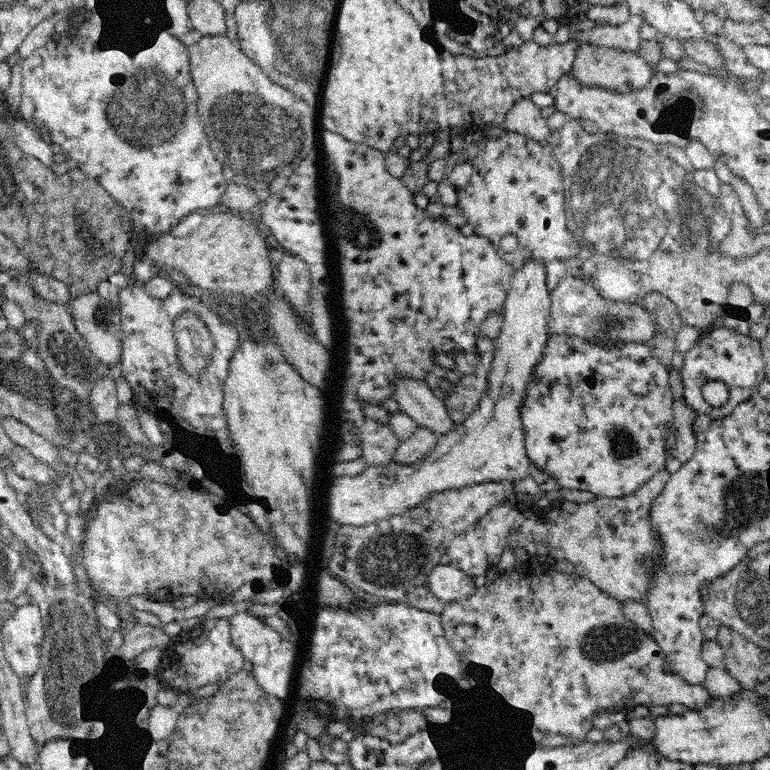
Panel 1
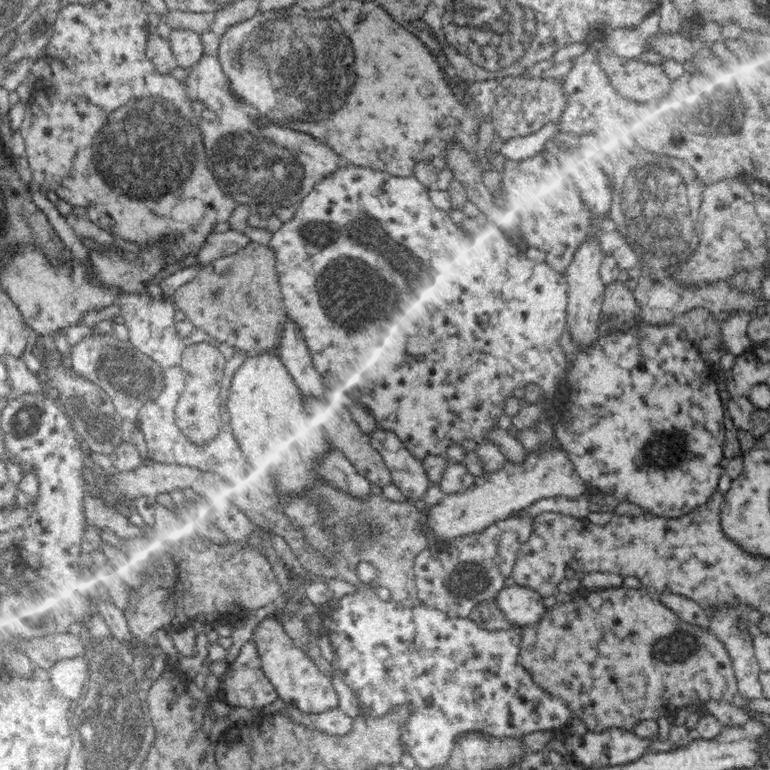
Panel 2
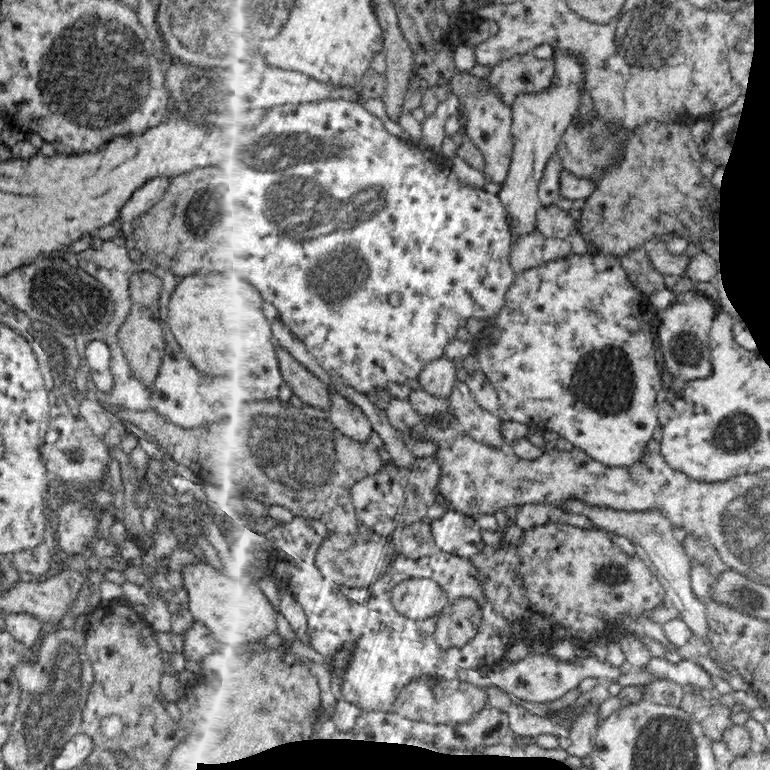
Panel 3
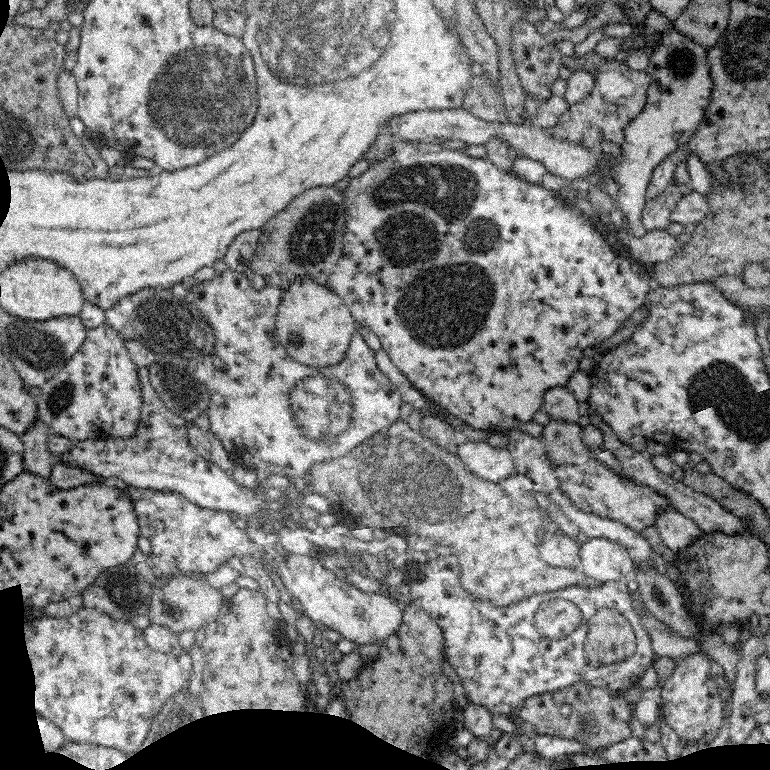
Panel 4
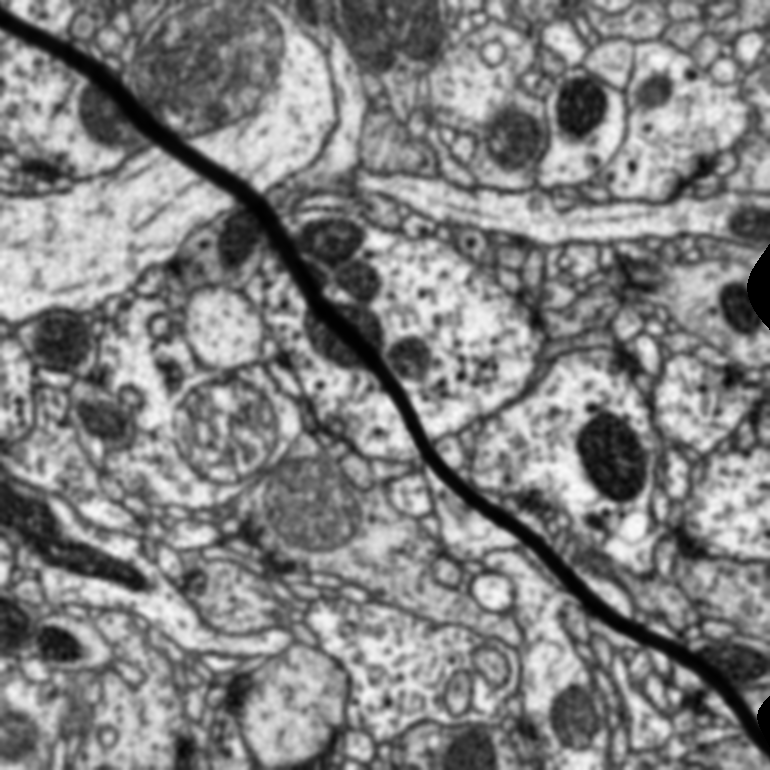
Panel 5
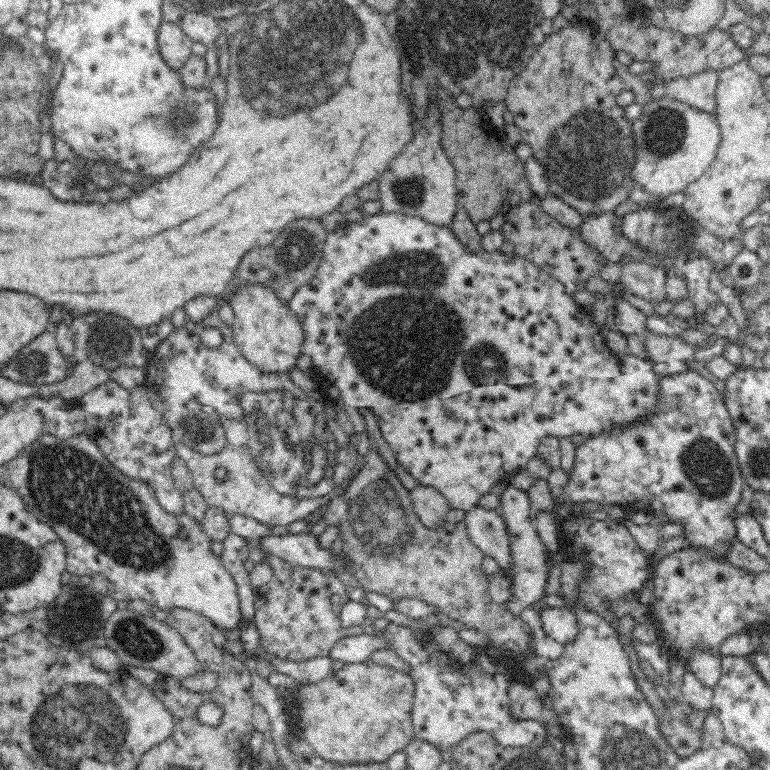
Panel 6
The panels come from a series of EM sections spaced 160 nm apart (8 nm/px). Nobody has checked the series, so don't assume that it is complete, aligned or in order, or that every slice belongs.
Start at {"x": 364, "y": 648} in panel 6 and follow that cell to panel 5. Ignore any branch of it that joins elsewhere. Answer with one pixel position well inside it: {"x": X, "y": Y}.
{"x": 78, "y": 564}

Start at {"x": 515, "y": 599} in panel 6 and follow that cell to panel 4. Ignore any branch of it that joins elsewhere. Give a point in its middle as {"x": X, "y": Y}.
{"x": 594, "y": 489}

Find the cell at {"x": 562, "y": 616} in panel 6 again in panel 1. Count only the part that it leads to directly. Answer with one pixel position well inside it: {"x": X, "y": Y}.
{"x": 451, "y": 584}

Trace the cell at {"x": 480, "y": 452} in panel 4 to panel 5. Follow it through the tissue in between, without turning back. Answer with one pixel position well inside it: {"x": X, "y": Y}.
{"x": 410, "y": 494}

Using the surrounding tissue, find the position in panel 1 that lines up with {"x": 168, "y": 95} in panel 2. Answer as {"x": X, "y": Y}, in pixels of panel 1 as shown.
{"x": 176, "y": 55}

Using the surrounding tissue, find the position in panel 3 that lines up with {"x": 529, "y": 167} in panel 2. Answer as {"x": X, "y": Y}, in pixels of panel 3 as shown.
{"x": 478, "y": 85}

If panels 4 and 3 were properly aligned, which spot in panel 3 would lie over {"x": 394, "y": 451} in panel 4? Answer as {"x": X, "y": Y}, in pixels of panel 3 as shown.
{"x": 279, "y": 418}

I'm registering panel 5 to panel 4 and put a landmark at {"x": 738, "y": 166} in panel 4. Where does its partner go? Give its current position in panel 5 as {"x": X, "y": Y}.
{"x": 633, "y": 211}

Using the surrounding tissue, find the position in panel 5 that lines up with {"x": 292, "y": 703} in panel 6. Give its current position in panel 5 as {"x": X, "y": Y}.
{"x": 233, "y": 694}

